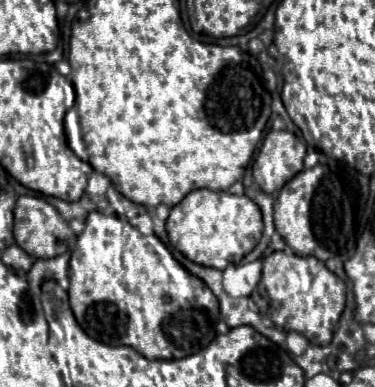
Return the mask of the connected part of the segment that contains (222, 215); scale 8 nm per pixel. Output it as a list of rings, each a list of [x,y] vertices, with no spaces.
[[[194,189],[172,207],[166,219],[166,231],[170,241],[164,247],[172,257],[170,245],[198,265],[224,269],[230,263],[240,263],[240,259],[258,245],[262,237],[262,213],[258,205],[244,195],[238,197],[226,191]]]

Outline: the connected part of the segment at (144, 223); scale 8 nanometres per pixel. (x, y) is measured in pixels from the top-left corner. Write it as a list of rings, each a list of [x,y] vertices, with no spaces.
[[[147,212],[148,213],[138,213],[136,217],[132,217],[132,219],[122,219],[122,221],[128,221],[130,225],[134,225],[134,227],[136,227],[142,235],[146,235],[146,237],[148,237],[148,235],[156,235],[152,221],[153,212]]]

